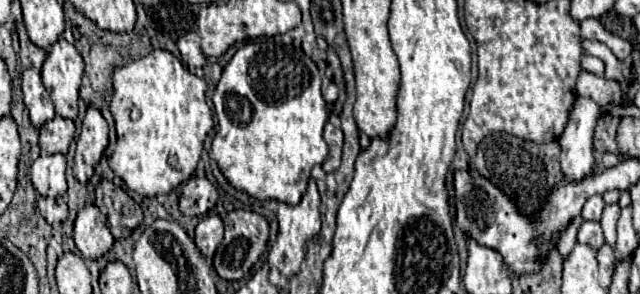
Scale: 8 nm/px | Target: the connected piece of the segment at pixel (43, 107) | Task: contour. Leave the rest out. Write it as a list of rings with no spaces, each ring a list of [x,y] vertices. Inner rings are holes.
[[[26,69],[22,73],[22,94],[25,107],[30,113],[30,121],[36,129],[40,129],[46,121],[54,117],[52,101],[48,97],[48,91],[42,85],[38,71]]]

